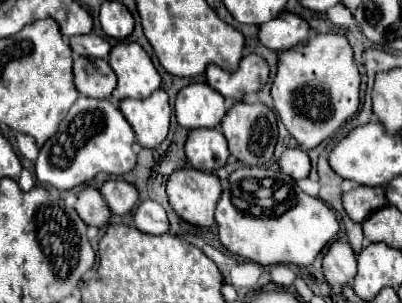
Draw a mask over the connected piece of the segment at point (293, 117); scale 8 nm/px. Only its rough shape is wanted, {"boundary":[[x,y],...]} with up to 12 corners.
{"boundary":[[342,34],[278,58],[274,108],[316,148],[358,112],[360,72]]}

